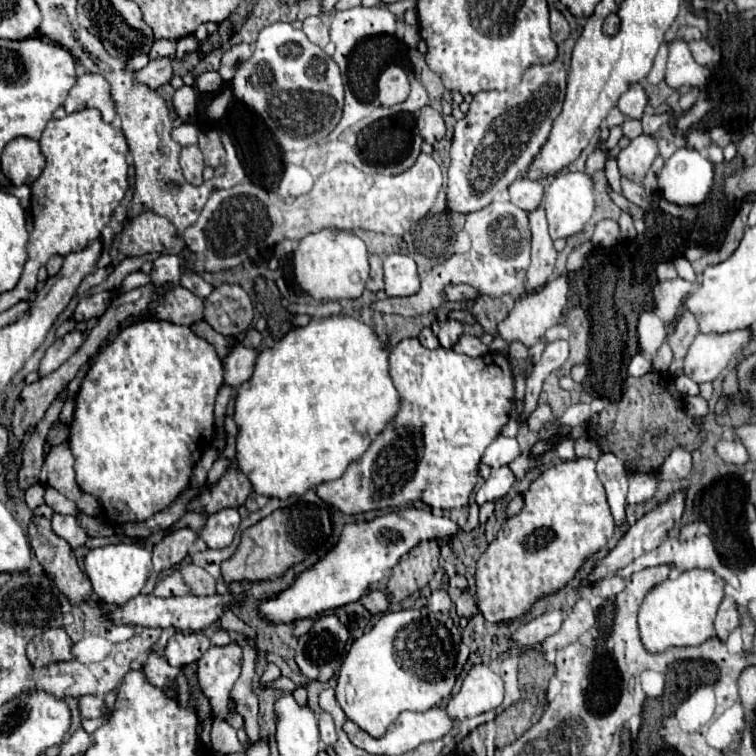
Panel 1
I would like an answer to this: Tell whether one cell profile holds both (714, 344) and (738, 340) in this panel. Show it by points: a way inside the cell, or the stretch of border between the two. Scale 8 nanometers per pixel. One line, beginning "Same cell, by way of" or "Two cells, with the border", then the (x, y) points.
Same cell, by way of (726, 342)

